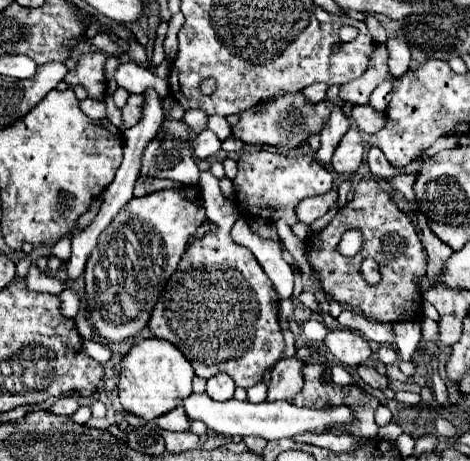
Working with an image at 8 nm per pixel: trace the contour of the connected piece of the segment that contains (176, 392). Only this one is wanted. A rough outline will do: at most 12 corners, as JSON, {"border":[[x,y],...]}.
{"border":[[166,339],[132,345],[118,371],[126,411],[182,405],[194,371]]}

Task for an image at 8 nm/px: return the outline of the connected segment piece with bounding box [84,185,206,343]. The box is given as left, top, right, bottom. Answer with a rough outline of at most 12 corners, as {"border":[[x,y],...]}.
{"border":[[196,185],[134,197],[84,271],[88,319],[120,343],[204,219]]}

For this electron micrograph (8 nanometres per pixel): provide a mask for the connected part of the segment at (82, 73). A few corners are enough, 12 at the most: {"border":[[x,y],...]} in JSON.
{"border":[[86,53],[64,81],[104,99],[104,53]]}

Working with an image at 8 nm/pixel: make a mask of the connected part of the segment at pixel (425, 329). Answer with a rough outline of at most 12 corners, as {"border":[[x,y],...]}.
{"border":[[432,319],[422,321],[422,343],[434,343],[440,325]]}

